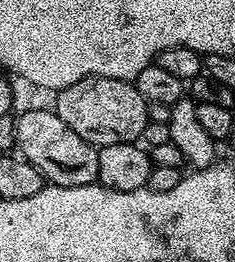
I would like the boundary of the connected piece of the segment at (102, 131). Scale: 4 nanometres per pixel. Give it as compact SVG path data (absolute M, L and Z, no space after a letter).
M83 77L78 83L70 83L70 87L59 90L55 97L54 111L58 119L62 119L62 123L66 123L70 131L82 135L82 139L97 147L110 143L139 142L144 136L144 128L148 126L149 102L145 101L142 95L138 95L135 84L131 80L123 77Z

